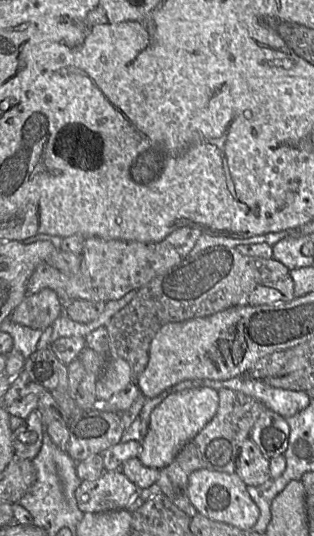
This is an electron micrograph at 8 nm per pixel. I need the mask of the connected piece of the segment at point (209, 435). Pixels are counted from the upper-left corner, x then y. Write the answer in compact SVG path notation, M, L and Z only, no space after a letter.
M222 388L218 390L218 395L219 406L215 416L181 449L169 465L160 470L156 482L161 493L190 517L199 514L189 499L190 474L199 469L234 473L242 444L249 439L255 422L266 409L263 403L239 391Z

